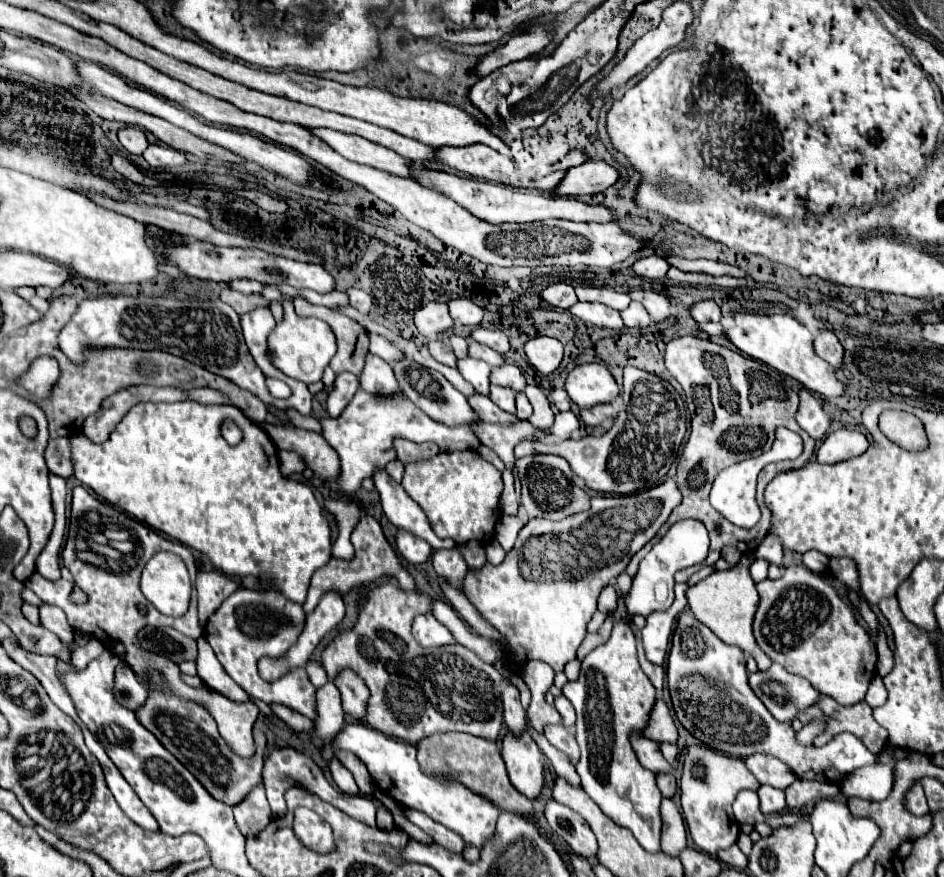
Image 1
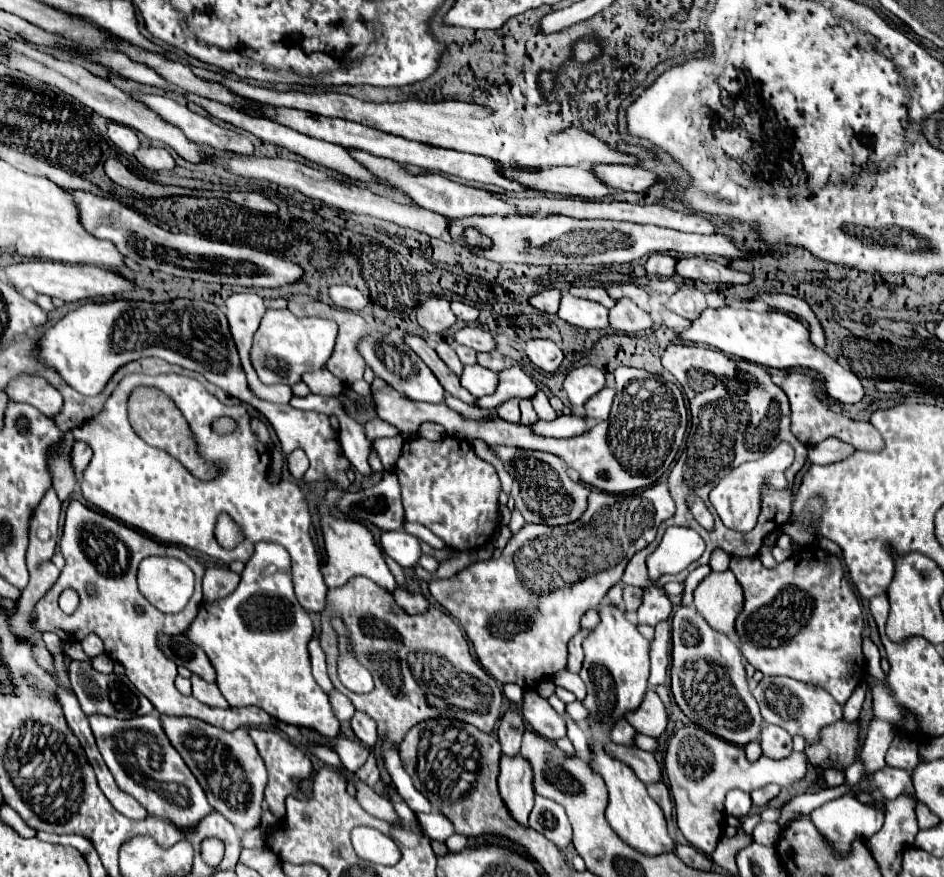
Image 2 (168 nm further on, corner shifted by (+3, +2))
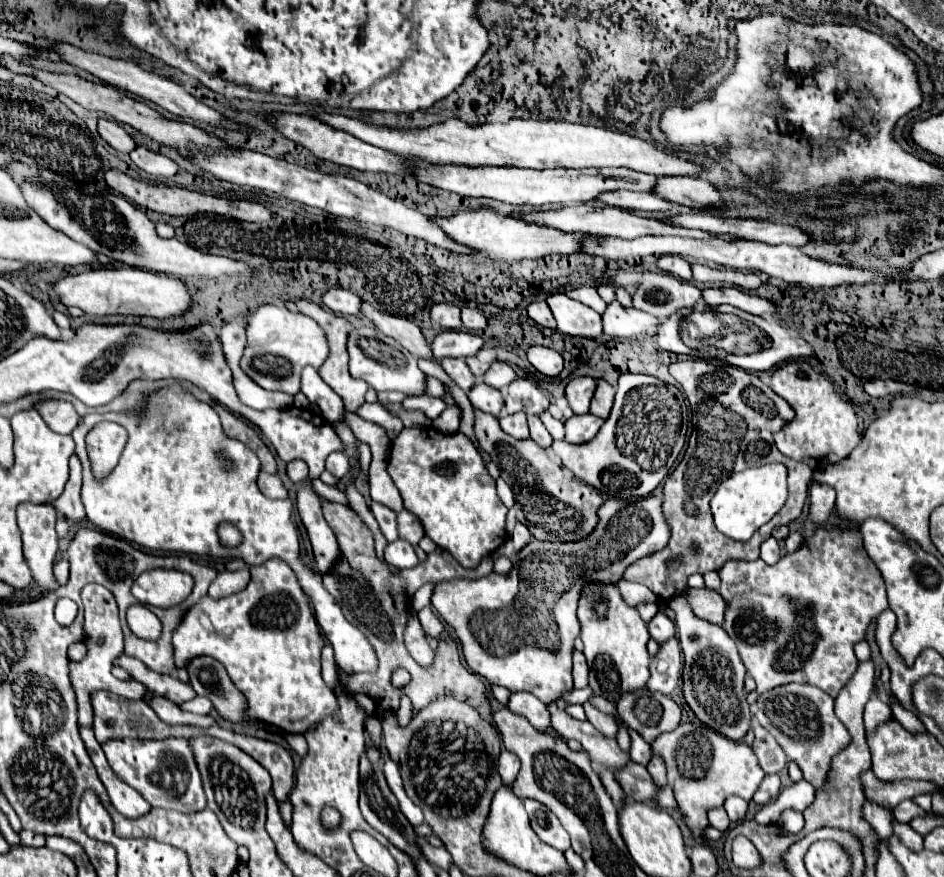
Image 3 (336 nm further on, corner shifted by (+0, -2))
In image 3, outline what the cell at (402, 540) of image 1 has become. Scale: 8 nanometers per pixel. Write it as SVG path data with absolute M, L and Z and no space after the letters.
M404 539L388 543L384 549L384 559L386 559L386 563L390 563L398 569L410 569L410 567L418 565L418 557L416 557L412 545Z

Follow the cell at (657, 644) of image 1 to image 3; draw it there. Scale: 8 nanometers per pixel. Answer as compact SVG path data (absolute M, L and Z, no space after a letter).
M670 639L666 641L666 645L658 649L656 657L650 661L650 679L646 687L650 691L660 691L664 695L670 695L680 685L682 669L684 661L680 643L678 639Z

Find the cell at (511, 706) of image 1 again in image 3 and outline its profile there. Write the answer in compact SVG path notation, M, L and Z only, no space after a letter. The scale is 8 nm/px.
M504 749L504 751L500 753L500 757L498 757L498 773L500 773L502 783L504 783L506 787L510 787L510 785L514 783L516 775L518 775L518 769L520 769L518 759L516 759L514 755L510 755L510 753L506 753L506 749Z

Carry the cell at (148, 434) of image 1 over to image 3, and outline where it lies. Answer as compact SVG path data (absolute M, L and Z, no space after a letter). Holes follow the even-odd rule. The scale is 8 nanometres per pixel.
M168 387L150 397L148 413L142 417L136 413L92 413L80 419L72 437L76 441L74 453L82 463L82 505L96 529L152 551L240 557L248 565L262 565L278 557L292 565L302 589L310 597L318 625L334 647L336 665L350 675L378 667L372 645L342 617L334 597L322 589L322 577L300 563L292 501L274 501L260 493L256 485L260 473L258 457L242 441L230 439L222 431L220 417L210 405L194 399L182 387ZM98 421L114 421L130 429L120 463L102 485L94 485L94 477L90 477L84 445L88 429ZM220 523L232 523L242 533L240 545L226 547L220 543Z

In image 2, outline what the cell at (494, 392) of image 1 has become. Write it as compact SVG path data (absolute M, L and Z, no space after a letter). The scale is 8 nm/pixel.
M507 399L497 407L497 415L509 423L519 423L519 403L515 399Z

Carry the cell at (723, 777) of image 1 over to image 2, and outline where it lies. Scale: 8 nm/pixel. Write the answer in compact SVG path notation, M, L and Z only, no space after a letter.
M691 723L691 725L681 725L667 741L665 771L671 783L671 795L675 801L677 825L681 833L693 847L711 855L717 847L719 837L723 835L727 791L731 789L755 791L769 783L777 783L779 787L793 785L805 777L807 757L805 753L795 751L785 759L761 757L759 761L749 763L745 759L743 747L731 745Z

